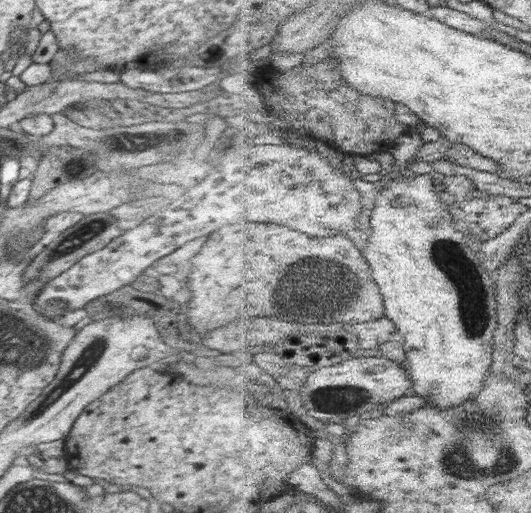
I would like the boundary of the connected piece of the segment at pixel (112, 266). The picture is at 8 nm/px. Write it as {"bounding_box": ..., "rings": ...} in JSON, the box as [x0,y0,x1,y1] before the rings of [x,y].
{"bounding_box":[32,226,180,321],"rings":[[[138,226],[120,238],[112,240],[106,248],[94,251],[90,256],[86,255],[80,262],[73,264],[68,270],[59,274],[56,278],[43,284],[38,292],[36,302],[32,304],[33,309],[41,314],[43,318],[58,321],[59,318],[69,310],[83,308],[84,304],[92,302],[95,298],[100,298],[106,294],[113,293],[126,284],[138,280],[144,268],[154,264],[158,258],[170,254],[176,250],[180,244],[160,244],[156,240],[158,236],[150,232],[146,226]]]}

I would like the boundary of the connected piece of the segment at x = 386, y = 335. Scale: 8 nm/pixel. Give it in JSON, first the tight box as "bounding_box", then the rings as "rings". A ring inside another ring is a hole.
{"bounding_box":[345,316,398,352],"rings":[[[388,316],[368,322],[358,322],[345,329],[346,332],[358,336],[360,352],[367,349],[375,351],[376,346],[389,341],[398,330],[398,325]]]}

